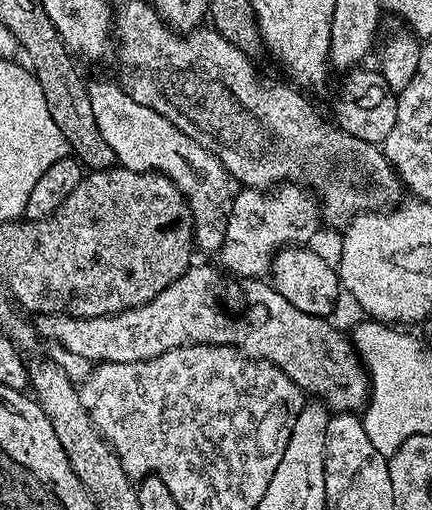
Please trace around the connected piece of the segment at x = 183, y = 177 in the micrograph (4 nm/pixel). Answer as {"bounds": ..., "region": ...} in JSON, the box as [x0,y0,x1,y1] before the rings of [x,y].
{"bounds":[88,82,239,253],"region":[[[120,82],[88,84],[89,100],[91,101],[91,113],[95,113],[95,125],[99,125],[99,133],[107,145],[111,145],[114,160],[120,166],[132,171],[160,171],[168,176],[179,190],[185,194],[185,200],[193,214],[193,242],[198,248],[217,253],[227,233],[228,215],[231,213],[233,198],[239,190],[239,184],[233,174],[228,171],[217,155],[216,150],[209,151],[204,142],[198,141],[194,136],[179,130],[167,117],[160,115],[155,109],[151,109],[148,103],[135,101]]]}

